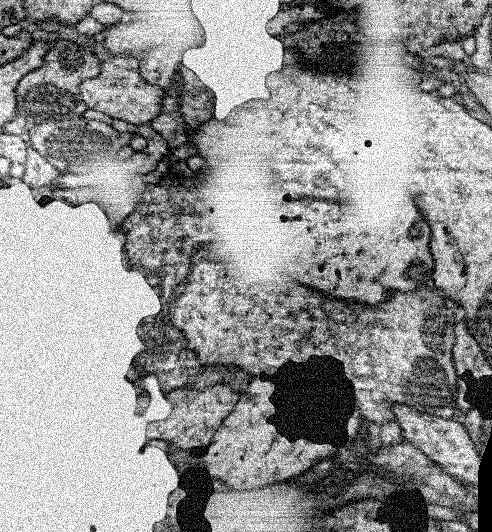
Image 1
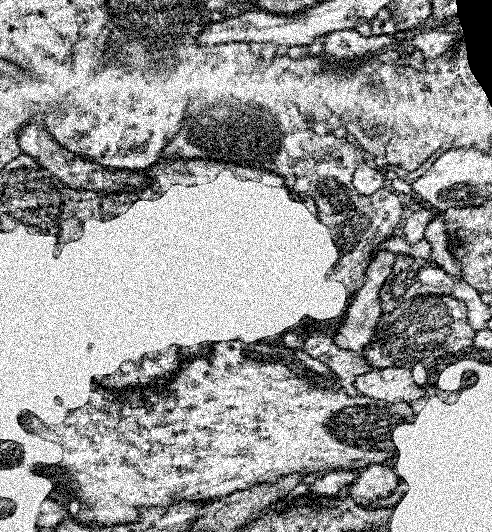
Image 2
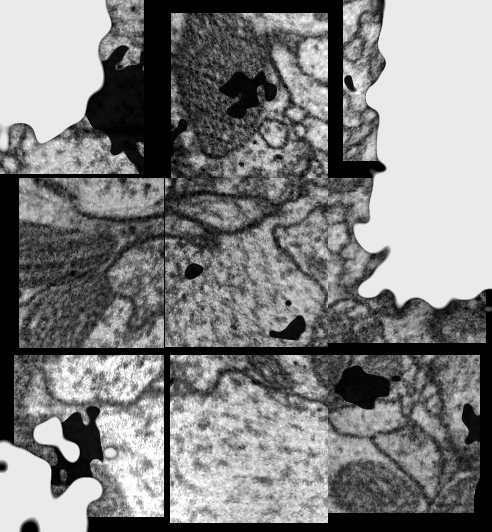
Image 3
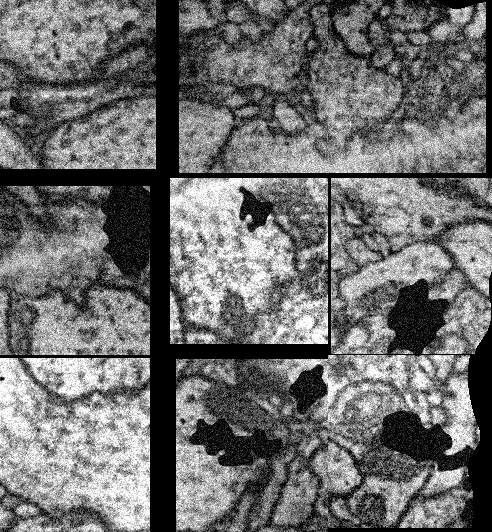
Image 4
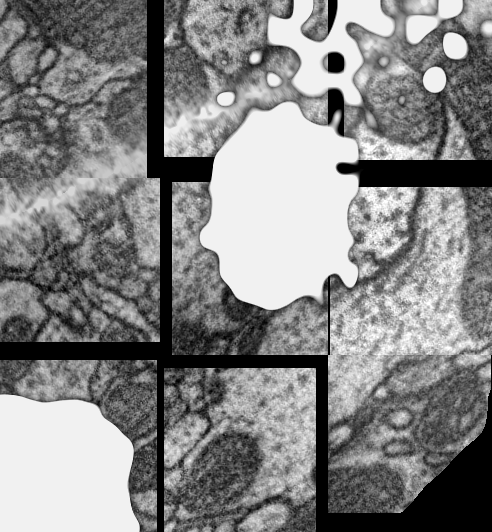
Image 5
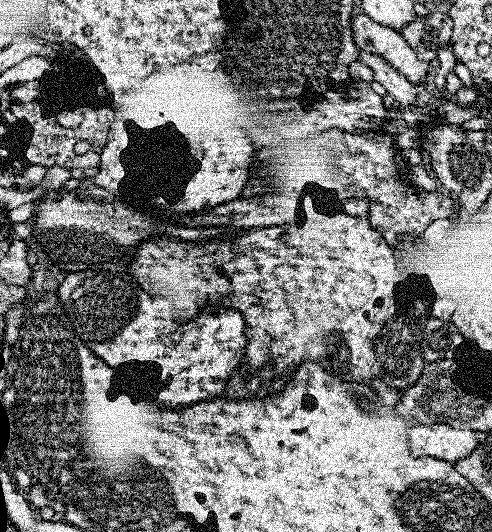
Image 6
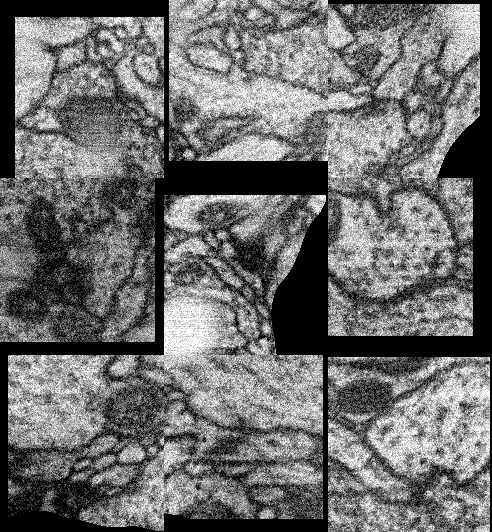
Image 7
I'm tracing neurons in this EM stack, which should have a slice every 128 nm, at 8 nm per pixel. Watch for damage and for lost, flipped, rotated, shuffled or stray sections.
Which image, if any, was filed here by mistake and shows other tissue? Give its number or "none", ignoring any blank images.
none

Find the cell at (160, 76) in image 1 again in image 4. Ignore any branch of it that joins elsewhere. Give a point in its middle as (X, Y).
(297, 503)

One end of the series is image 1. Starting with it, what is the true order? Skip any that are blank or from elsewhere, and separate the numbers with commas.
1, 4, 7, 2, 5, 6, 3

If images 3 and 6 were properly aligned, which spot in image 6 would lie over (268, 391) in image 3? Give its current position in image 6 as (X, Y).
(338, 388)

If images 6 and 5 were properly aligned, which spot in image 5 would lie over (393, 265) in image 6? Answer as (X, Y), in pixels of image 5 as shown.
(130, 240)

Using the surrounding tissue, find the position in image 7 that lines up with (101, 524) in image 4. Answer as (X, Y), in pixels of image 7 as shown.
(262, 423)

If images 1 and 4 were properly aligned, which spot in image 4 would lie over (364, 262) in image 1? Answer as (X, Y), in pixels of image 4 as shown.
(79, 314)

